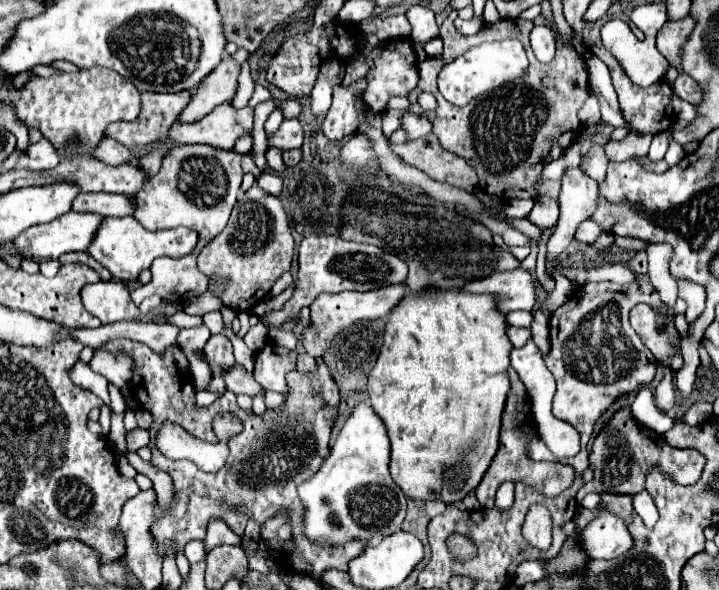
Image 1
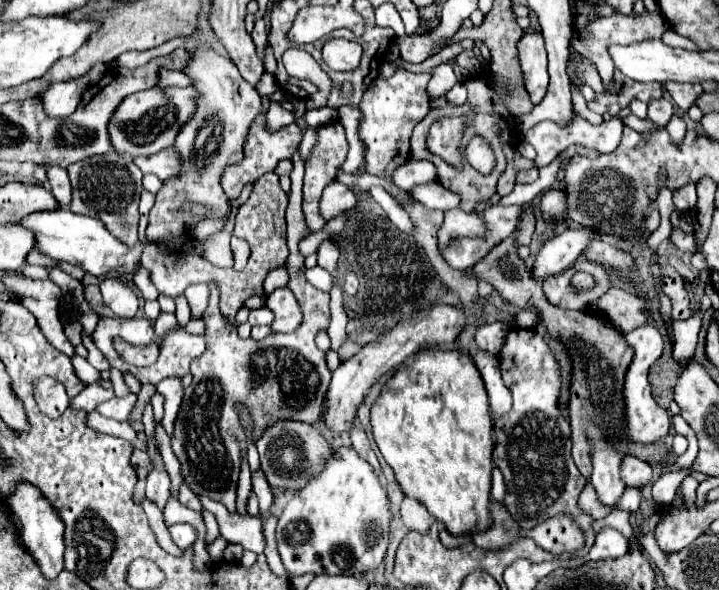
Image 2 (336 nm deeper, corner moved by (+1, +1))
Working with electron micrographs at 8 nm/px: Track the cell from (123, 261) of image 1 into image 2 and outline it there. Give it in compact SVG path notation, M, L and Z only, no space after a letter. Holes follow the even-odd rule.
M65 208L33 212L31 216L25 216L19 224L35 234L35 244L39 252L43 252L45 256L57 262L75 264L93 276L103 276L111 270L131 274L141 262L141 252L143 252L141 242L135 244L135 248L127 248L125 244L121 244L121 240L113 240L113 236L107 232L107 228L103 228L103 224L99 224L99 220L89 216L79 216Z

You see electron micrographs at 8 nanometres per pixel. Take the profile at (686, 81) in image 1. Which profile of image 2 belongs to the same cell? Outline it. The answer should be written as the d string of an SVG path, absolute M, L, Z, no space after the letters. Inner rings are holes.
M667 82L665 90L669 92L669 96L673 98L673 102L681 110L687 110L695 102L695 98L703 92L701 84L679 84L679 82Z

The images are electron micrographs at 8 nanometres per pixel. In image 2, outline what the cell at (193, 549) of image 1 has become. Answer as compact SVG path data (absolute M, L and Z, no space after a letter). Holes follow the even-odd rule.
M173 524L173 526L169 526L169 534L171 534L173 542L175 542L181 550L189 548L189 546L195 542L195 538L197 538L195 528L189 526L189 524Z

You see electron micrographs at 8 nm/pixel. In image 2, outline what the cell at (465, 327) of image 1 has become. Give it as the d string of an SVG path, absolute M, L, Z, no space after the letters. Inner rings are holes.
M427 350L401 364L371 408L371 426L375 442L387 464L393 468L405 496L421 500L429 514L445 524L451 536L481 532L491 526L489 500L493 472L493 422L487 390L469 356L459 350Z

